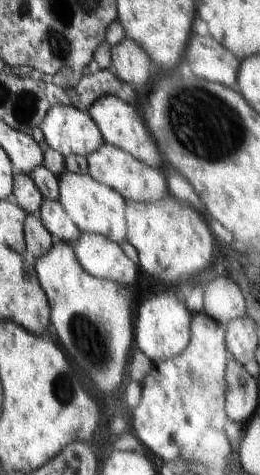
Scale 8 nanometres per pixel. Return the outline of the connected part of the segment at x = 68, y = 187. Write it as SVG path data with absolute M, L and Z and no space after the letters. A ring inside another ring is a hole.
M66 169L61 173L58 182L59 203L81 232L103 235L117 245L121 245L126 240L124 213L127 200L117 191L94 180L88 173L81 175Z

